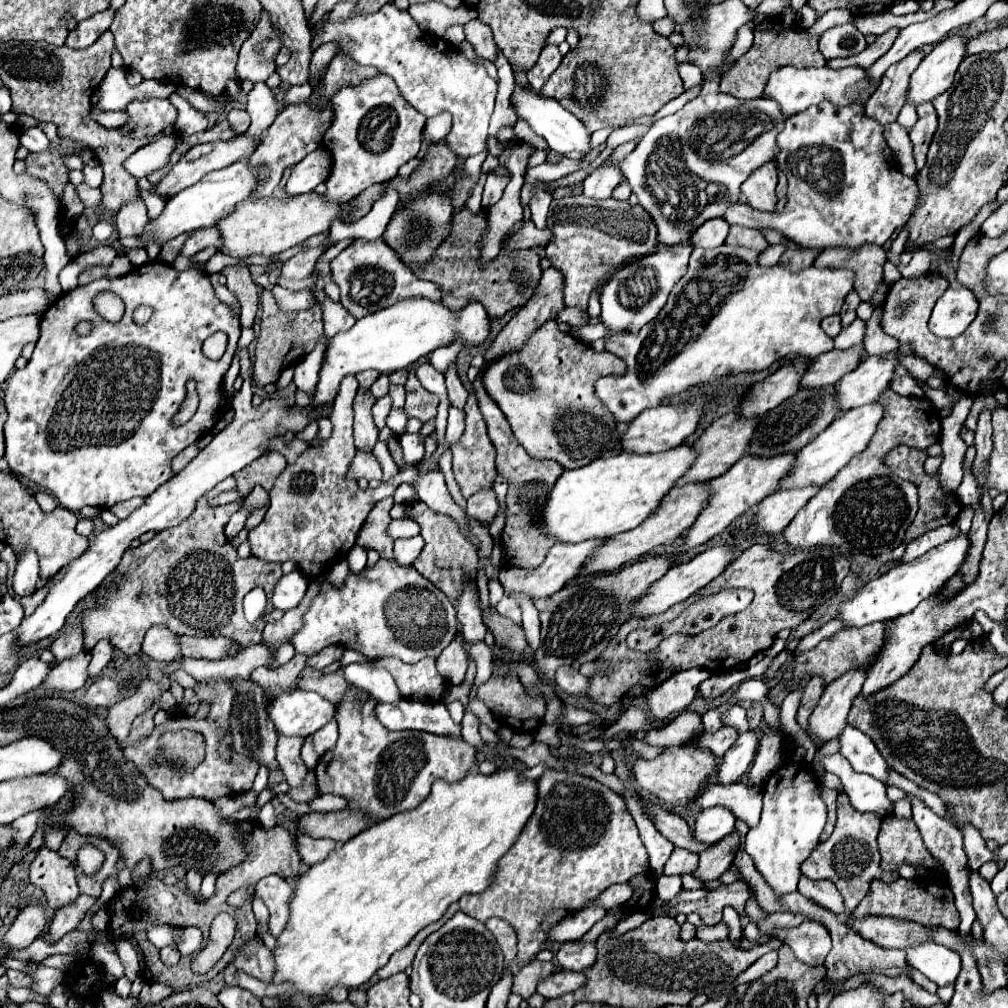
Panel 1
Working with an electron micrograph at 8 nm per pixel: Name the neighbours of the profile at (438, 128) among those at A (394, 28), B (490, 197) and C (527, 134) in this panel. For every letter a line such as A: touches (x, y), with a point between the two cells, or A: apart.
A: touches (450, 119)
B: apart
C: apart

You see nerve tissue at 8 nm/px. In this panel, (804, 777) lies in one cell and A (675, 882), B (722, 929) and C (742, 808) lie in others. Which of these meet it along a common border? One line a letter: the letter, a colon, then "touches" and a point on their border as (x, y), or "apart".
A: apart
B: apart
C: touches (762, 807)

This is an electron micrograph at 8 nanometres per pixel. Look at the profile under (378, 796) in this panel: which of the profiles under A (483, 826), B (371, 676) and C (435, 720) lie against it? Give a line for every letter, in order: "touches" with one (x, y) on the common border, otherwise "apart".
A: touches (426, 796)
B: touches (367, 691)
C: touches (409, 729)

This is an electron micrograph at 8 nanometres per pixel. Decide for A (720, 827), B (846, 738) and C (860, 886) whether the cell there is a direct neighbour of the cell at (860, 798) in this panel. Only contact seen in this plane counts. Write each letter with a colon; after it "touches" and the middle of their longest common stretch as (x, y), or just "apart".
A: apart
B: touches (857, 771)
C: touches (859, 810)

